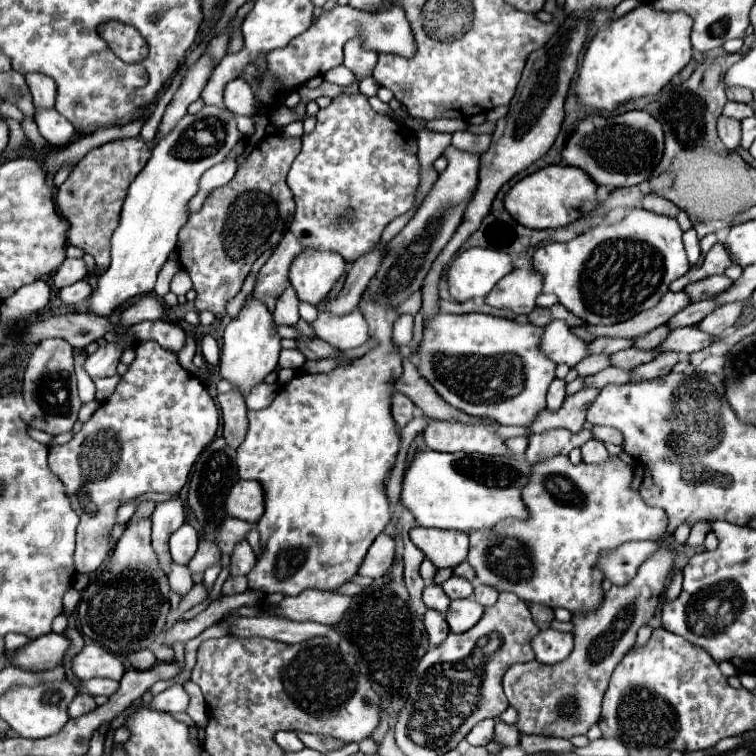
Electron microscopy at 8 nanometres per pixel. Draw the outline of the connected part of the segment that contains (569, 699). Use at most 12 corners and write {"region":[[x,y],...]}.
{"region":[[662,543],[596,611],[572,615],[562,663],[516,663],[520,735],[598,723],[612,671],[654,617],[676,551]]}

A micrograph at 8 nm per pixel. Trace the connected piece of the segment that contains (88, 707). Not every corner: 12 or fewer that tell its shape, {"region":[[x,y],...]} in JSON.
{"region":[[78,693],[68,705],[70,717],[96,709],[94,697]]}

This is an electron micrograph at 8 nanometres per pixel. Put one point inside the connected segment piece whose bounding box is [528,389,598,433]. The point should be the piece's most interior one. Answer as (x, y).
(572, 415)

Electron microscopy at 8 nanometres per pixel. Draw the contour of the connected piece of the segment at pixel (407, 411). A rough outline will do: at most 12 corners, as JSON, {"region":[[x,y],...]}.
{"region":[[402,393],[392,399],[392,415],[398,427],[412,421],[416,405]]}

